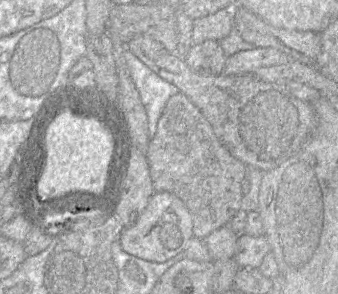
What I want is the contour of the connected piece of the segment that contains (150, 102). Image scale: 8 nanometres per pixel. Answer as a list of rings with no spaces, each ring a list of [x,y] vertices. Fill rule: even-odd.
[[[127,47],[124,58],[147,114],[148,137],[151,141],[167,101],[179,93],[179,90],[150,70]]]

